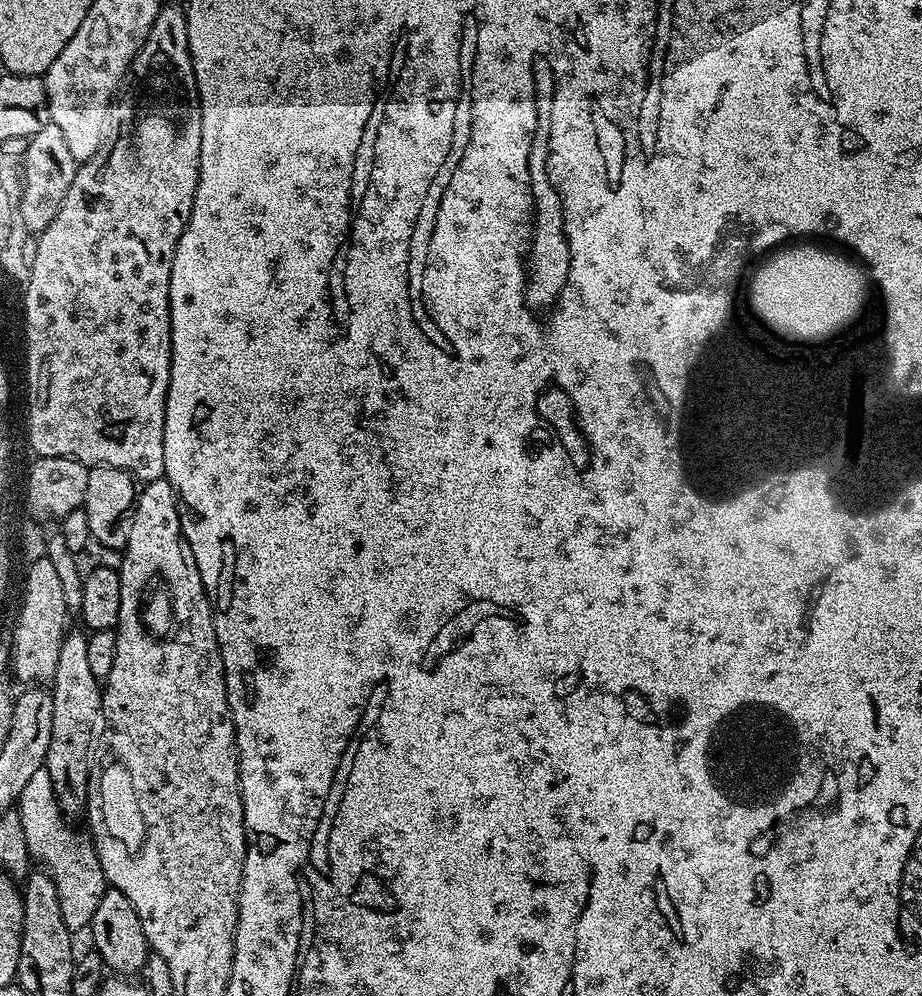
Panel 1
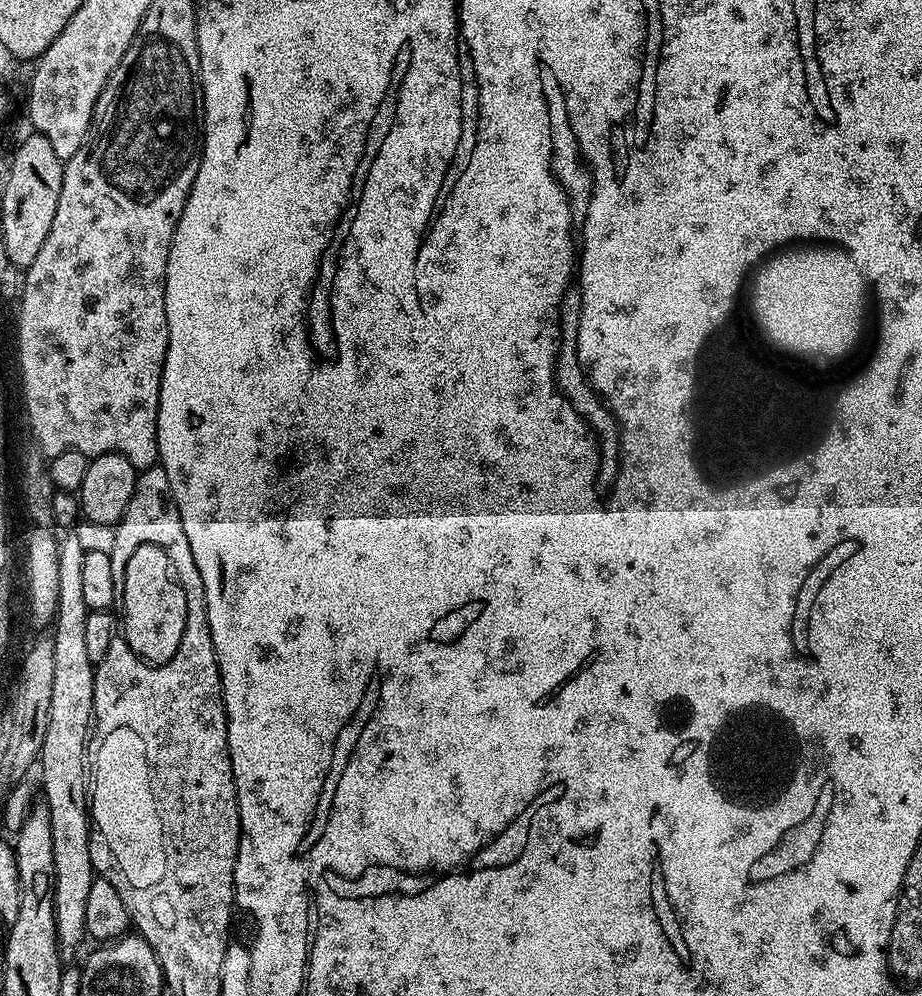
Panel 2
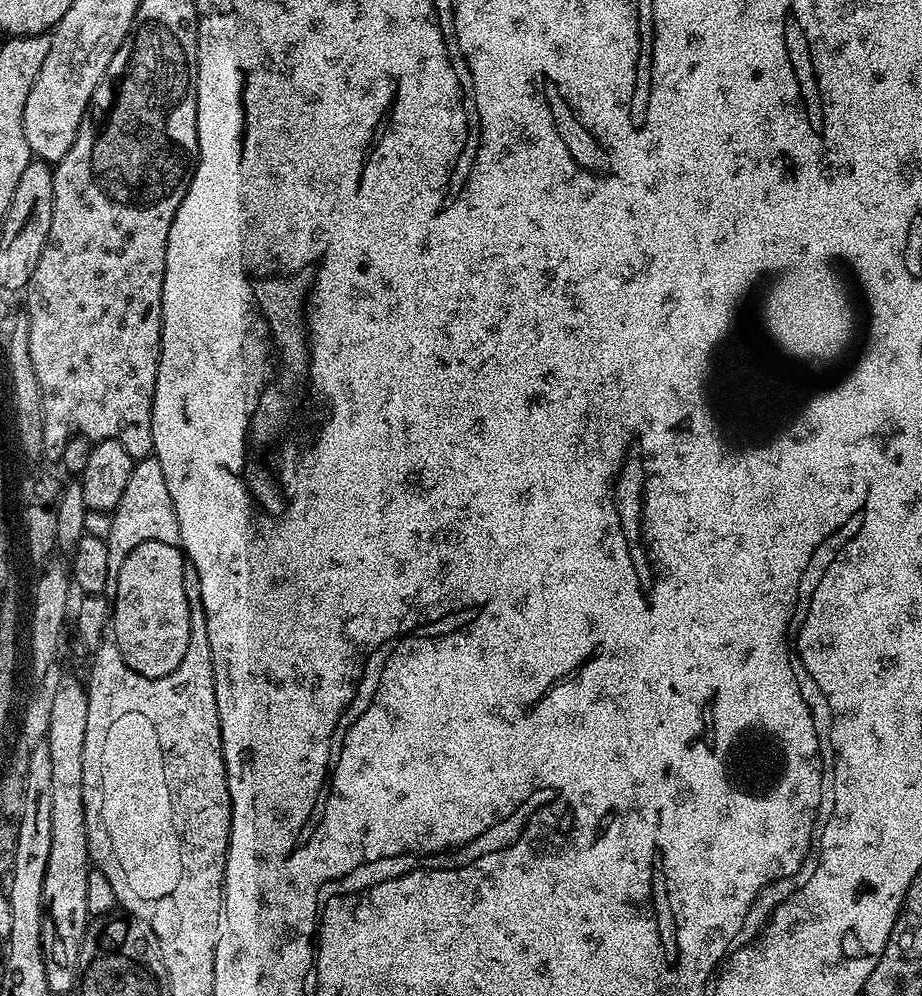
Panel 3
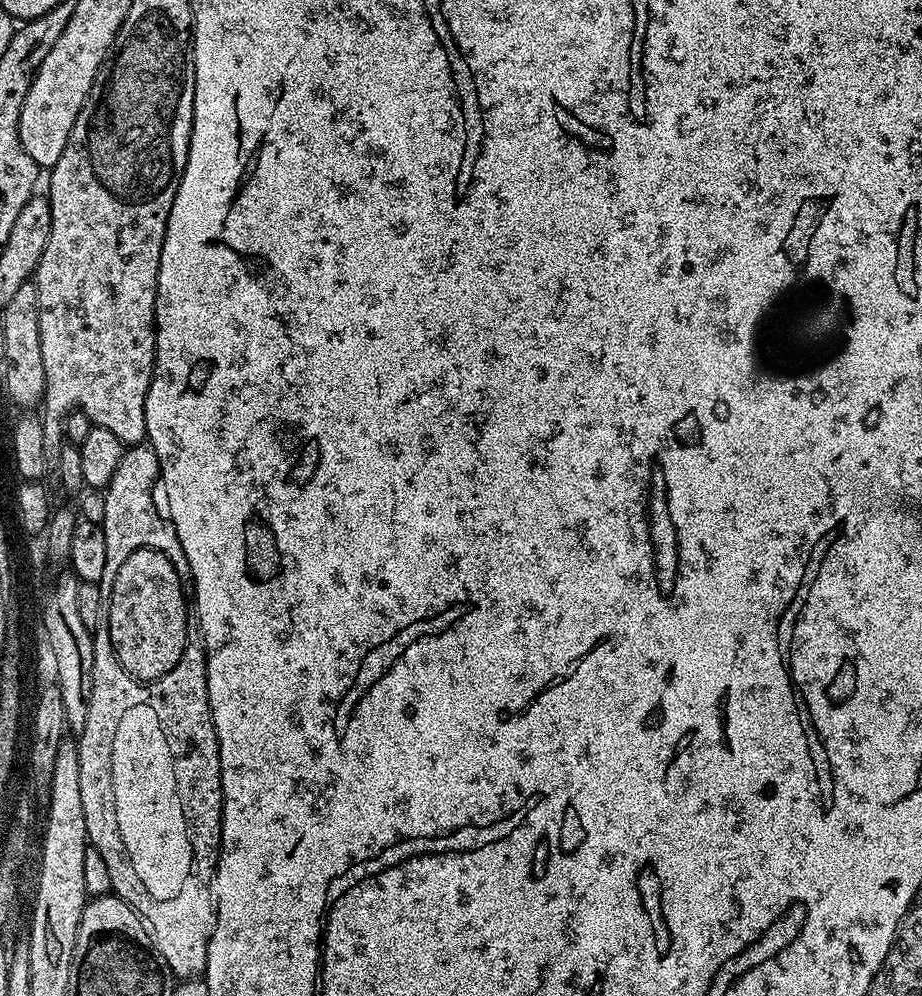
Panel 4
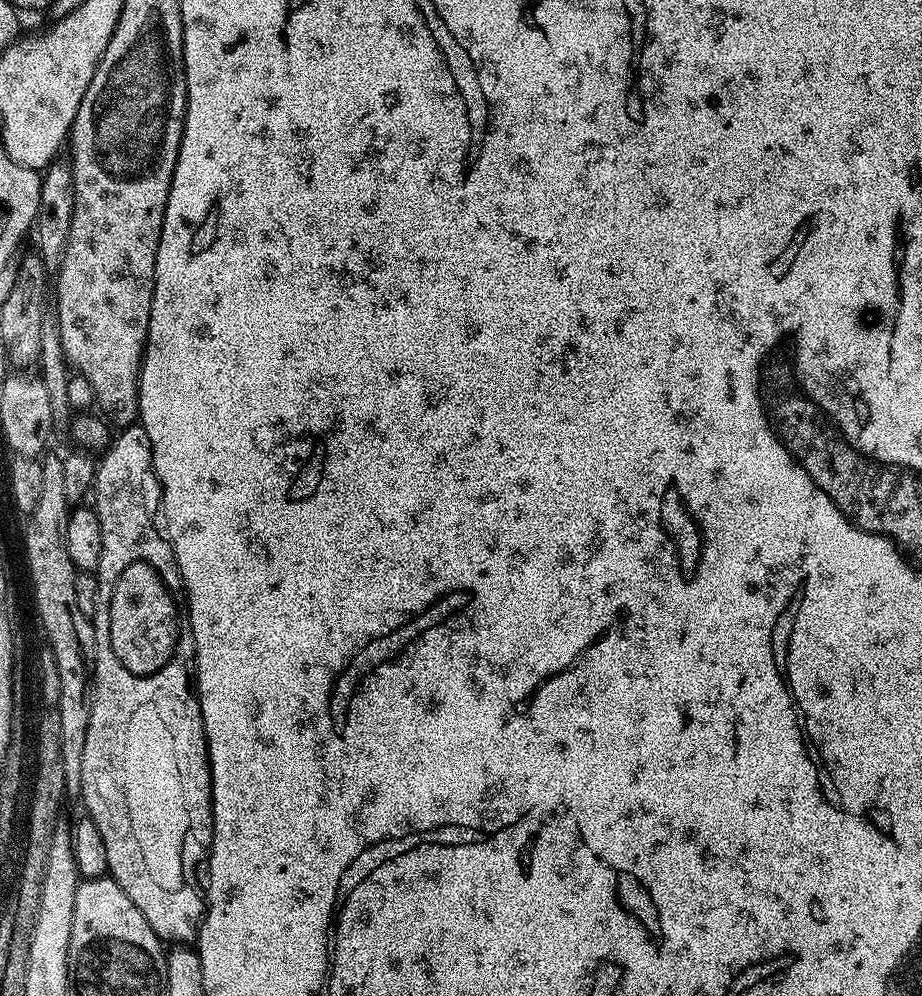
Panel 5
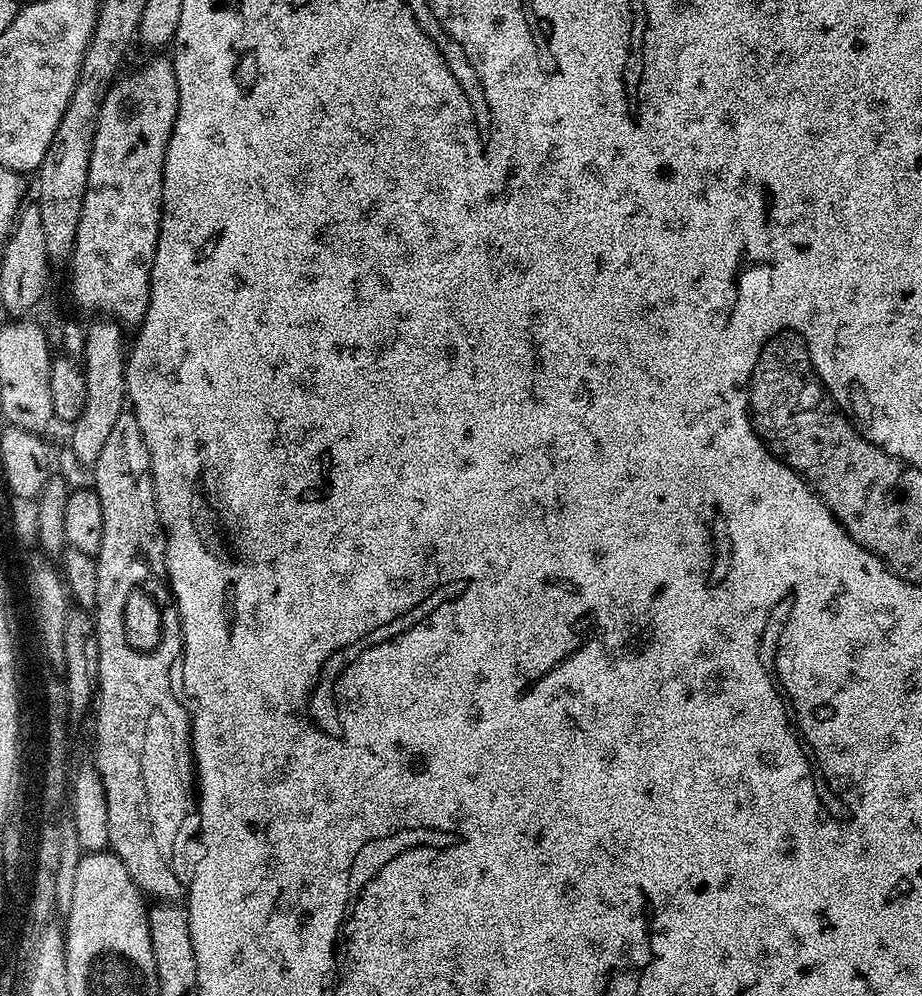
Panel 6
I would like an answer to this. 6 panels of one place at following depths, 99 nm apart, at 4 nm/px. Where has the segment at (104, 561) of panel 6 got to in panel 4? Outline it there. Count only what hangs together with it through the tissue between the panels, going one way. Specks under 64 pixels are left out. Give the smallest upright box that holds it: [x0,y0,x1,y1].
[78,442,224,980]

